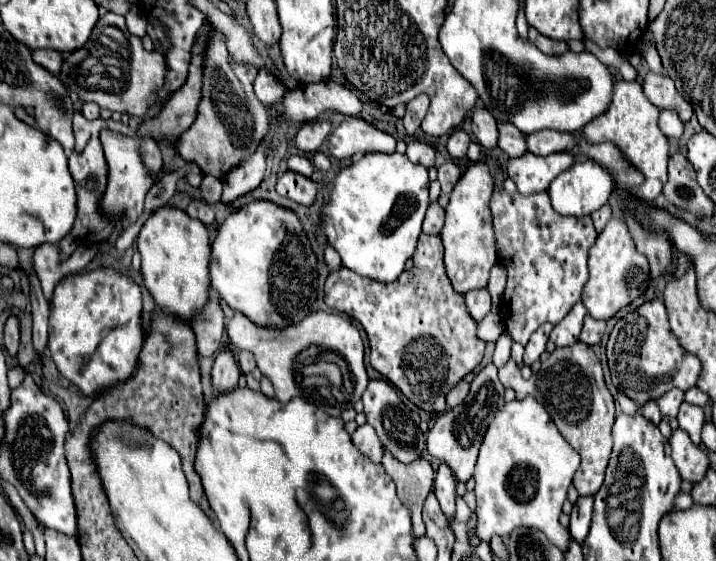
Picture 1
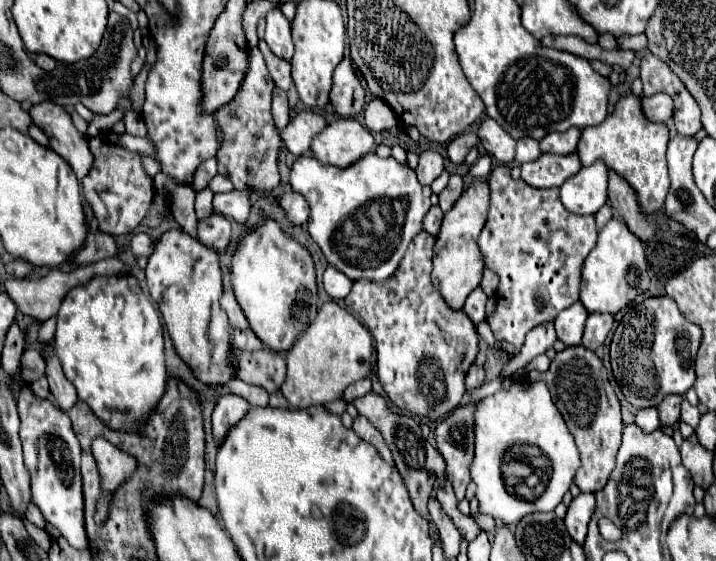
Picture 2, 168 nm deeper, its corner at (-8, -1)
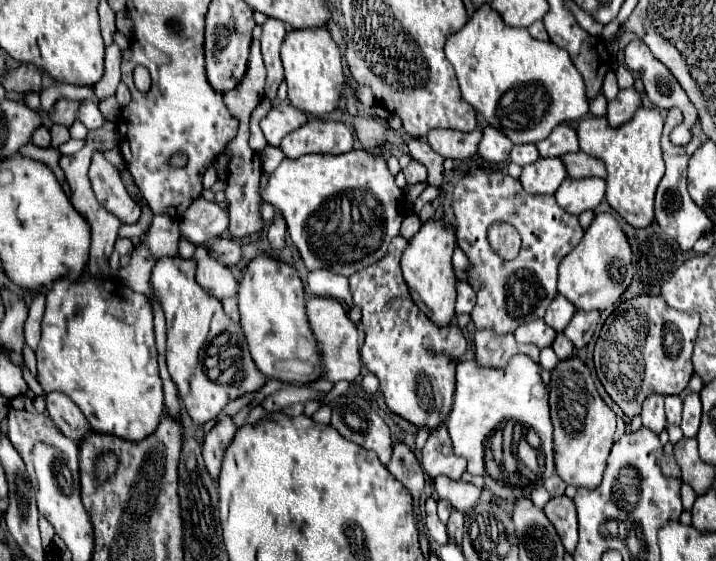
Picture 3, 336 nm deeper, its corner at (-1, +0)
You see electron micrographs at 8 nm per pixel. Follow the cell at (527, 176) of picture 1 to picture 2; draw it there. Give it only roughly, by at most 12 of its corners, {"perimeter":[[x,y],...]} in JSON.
{"perimeter":[[576,154],[552,156],[522,166],[534,188],[560,188],[582,168]]}

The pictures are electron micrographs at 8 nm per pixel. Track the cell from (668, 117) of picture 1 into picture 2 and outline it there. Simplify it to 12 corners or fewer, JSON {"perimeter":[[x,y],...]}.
{"perimeter":[[642,96],[642,112],[650,122],[672,118],[672,98]]}

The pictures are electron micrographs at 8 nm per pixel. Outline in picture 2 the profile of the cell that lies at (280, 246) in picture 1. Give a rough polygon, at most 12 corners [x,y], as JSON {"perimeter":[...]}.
{"perimeter":[[274,220],[230,282],[250,328],[288,352],[318,312],[312,258]]}

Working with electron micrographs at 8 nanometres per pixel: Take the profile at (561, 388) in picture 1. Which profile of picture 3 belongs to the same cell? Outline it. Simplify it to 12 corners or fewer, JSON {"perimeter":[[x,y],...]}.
{"perimeter":[[571,355],[549,383],[557,475],[599,487],[615,413]]}

